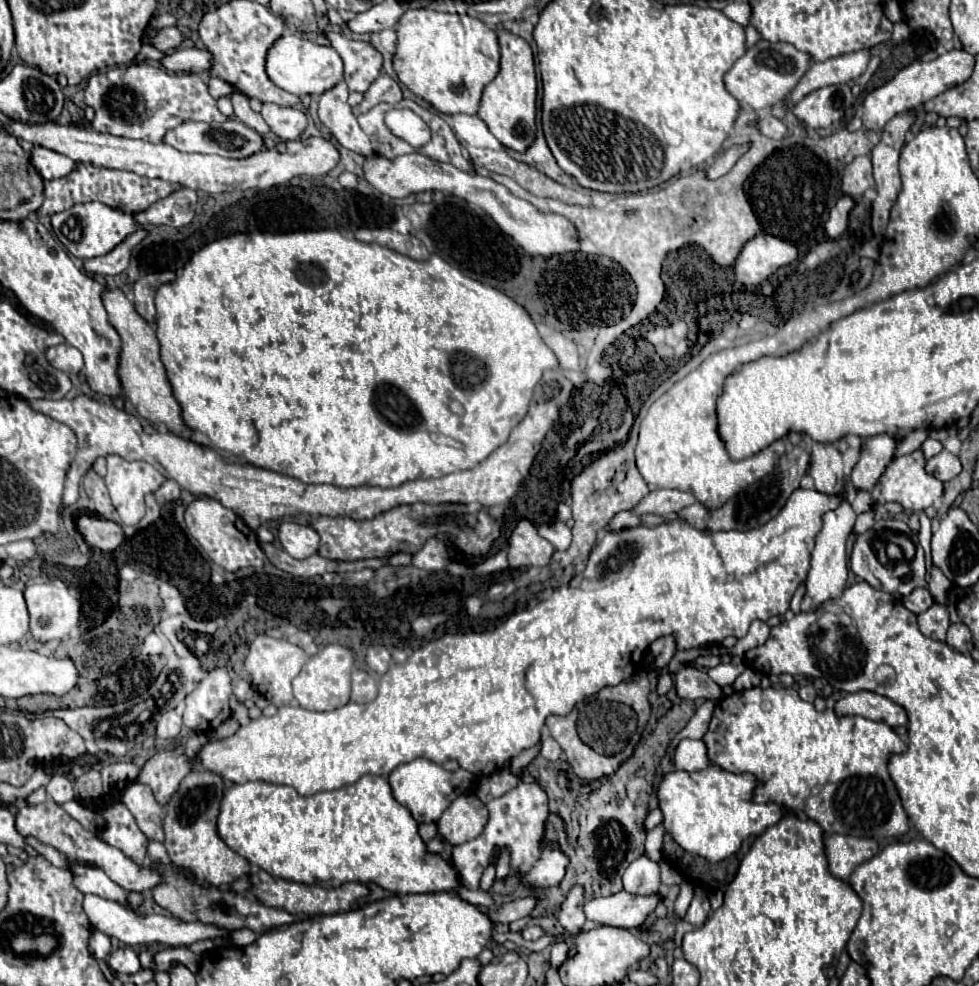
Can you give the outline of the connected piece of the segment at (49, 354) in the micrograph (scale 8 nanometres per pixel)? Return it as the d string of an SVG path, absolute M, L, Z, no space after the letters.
M66 343L62 345L56 345L56 347L50 347L46 351L46 359L60 371L64 373L80 373L84 361L82 361L82 353Z

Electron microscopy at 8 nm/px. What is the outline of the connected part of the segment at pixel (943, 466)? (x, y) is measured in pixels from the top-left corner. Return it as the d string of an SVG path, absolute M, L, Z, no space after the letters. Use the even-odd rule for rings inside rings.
M942 451L934 457L930 457L926 461L926 471L934 473L934 477L938 477L940 481L950 481L952 477L956 477L962 470L962 465L958 457L954 457L948 451ZM950 467L954 467L954 471L950 471Z

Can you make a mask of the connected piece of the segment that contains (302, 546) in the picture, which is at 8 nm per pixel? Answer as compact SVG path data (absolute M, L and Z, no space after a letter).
M282 523L278 529L278 539L282 547L296 559L306 559L314 555L320 547L320 537L310 525Z

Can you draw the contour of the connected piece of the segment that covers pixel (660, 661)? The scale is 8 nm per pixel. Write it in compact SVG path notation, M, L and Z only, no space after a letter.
M658 637L658 641L654 641L650 645L650 651L654 653L654 669L660 671L674 657L674 653L676 653L676 641L674 641L674 637Z

